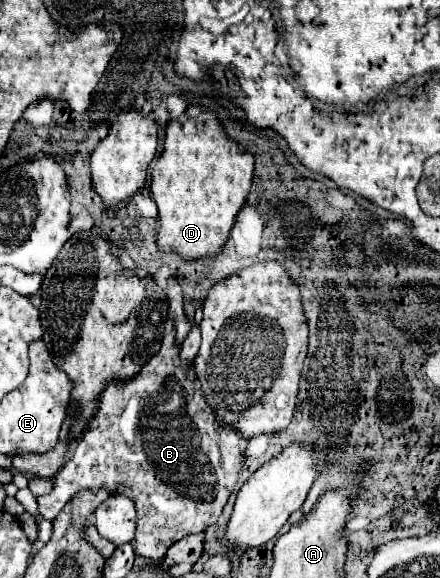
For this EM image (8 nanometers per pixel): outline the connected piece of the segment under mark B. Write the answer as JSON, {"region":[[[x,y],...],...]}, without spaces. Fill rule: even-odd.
{"region":[[[170,330],[162,340],[160,352],[140,370],[140,374],[126,382],[108,384],[96,418],[78,440],[72,458],[56,474],[52,492],[36,498],[38,510],[44,520],[52,522],[80,490],[106,490],[108,494],[124,494],[134,500],[138,510],[138,530],[134,538],[136,552],[140,556],[164,558],[166,550],[174,542],[186,534],[200,534],[218,520],[240,476],[246,444],[248,442],[238,438],[236,432],[218,428],[216,418],[202,396],[200,380],[196,378],[192,364],[178,358],[174,332]]]}

